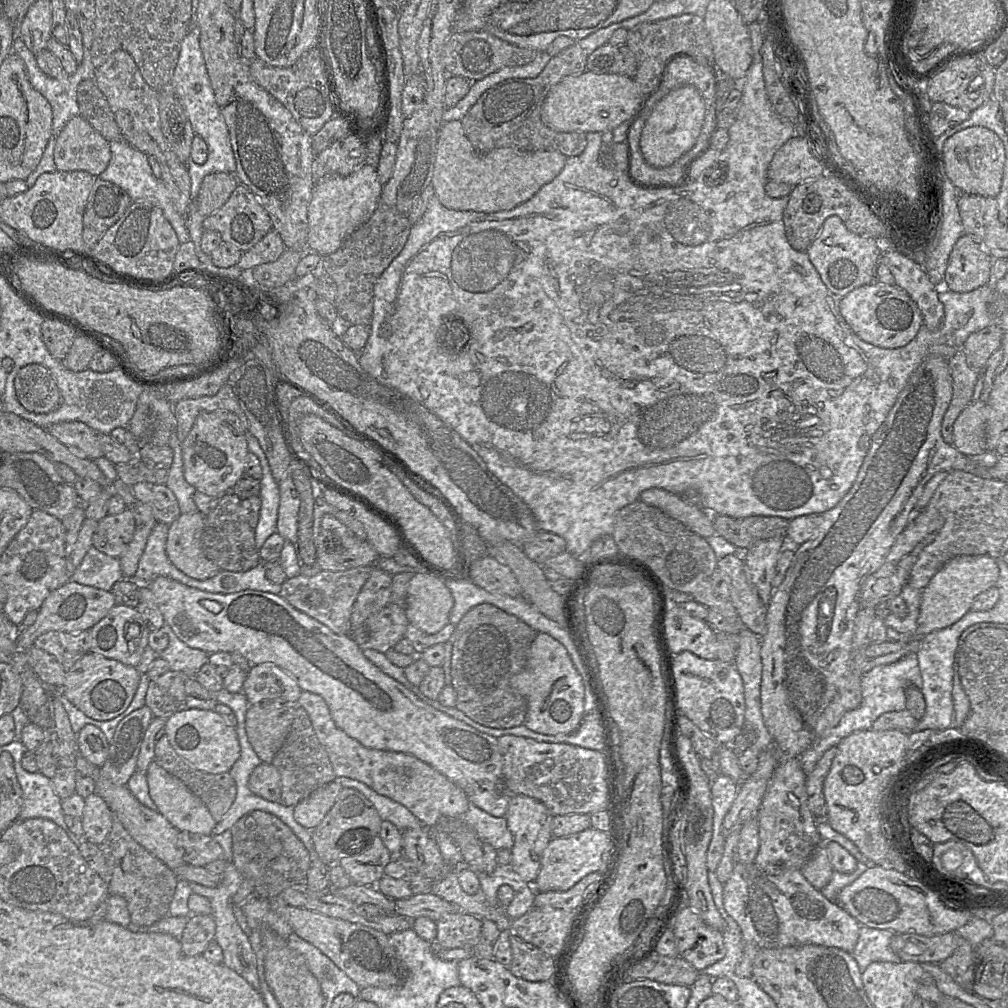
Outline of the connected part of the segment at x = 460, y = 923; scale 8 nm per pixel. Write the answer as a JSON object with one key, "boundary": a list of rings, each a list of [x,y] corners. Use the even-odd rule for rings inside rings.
{"boundary":[[[465,912],[442,917],[436,921],[437,936],[434,943],[445,949],[473,949],[480,941],[481,919]]]}

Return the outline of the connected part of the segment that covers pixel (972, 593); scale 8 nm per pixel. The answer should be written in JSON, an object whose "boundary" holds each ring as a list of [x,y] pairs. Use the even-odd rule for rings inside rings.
{"boundary":[[[961,555],[950,559],[921,592],[915,637],[923,637],[960,620],[979,594],[996,585],[998,577],[997,559],[988,555]]]}

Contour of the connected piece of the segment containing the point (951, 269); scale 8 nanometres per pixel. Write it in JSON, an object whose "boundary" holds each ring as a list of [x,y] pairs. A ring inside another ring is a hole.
{"boundary":[[[963,234],[949,255],[944,275],[948,290],[966,293],[988,284],[993,260],[978,239]]]}

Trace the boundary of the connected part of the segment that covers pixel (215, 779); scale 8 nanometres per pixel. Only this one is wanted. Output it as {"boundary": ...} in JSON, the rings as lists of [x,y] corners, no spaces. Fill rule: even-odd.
{"boundary":[[[166,733],[156,742],[154,762],[182,781],[220,822],[236,797],[236,783],[229,772],[210,774],[192,767],[171,746]]]}

